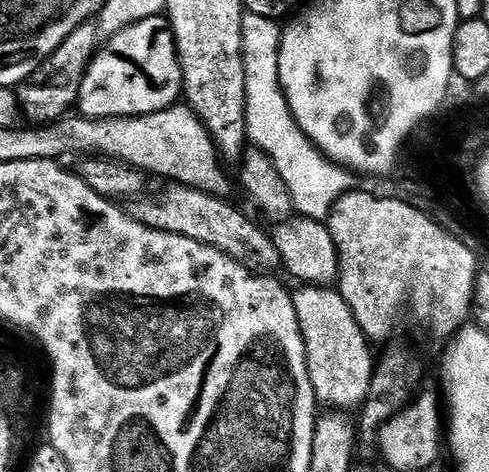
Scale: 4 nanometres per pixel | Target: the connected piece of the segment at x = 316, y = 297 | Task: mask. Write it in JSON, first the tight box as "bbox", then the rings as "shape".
{"bbox":[291,285,374,411],"shape":[[[304,285],[300,287],[297,293],[293,292],[291,294],[292,306],[296,309],[296,318],[300,324],[300,330],[302,331],[302,339],[304,340],[304,346],[306,347],[306,363],[308,364],[308,374],[310,375],[310,383],[314,387],[316,392],[317,402],[321,406],[329,405],[327,407],[332,411],[354,411],[359,410],[363,405],[364,401],[367,399],[368,392],[370,391],[372,374],[374,370],[374,358],[372,359],[372,351],[370,348],[370,343],[368,339],[364,336],[364,333],[358,327],[354,315],[352,314],[352,309],[348,306],[348,302],[345,301],[344,296],[341,295],[335,288],[332,287],[321,287],[319,285]]]}

